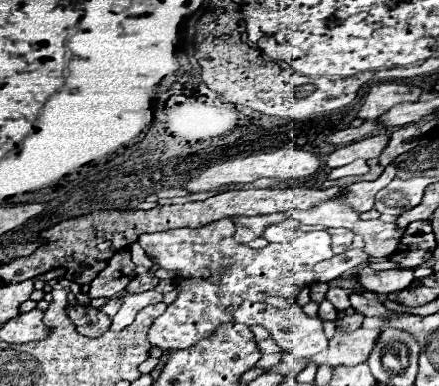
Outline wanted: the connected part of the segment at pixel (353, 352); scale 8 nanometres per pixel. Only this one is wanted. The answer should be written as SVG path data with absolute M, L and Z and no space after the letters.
M359 328L355 332L337 332L333 340L329 340L327 350L311 358L309 362L315 364L329 364L333 368L337 366L355 366L361 362L367 362L369 354L375 348L375 342L379 340L381 330L365 330Z

